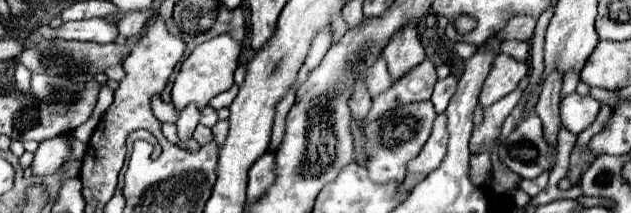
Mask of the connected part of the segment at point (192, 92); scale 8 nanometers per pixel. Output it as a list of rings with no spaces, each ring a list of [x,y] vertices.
[[[221,34],[221,36],[215,36],[215,38],[199,44],[189,54],[189,58],[181,64],[181,70],[175,78],[175,84],[173,84],[175,108],[181,110],[189,102],[195,102],[203,110],[213,96],[229,90],[233,86],[233,72],[237,70],[239,54],[241,54],[241,42],[231,38],[229,34]]]

